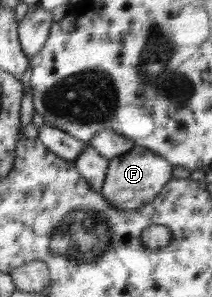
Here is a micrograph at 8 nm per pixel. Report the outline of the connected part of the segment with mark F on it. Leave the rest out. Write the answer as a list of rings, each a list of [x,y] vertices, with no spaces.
[[[135,144],[127,153],[109,161],[101,194],[117,209],[139,209],[151,203],[161,189],[173,179],[174,168],[168,159]]]

